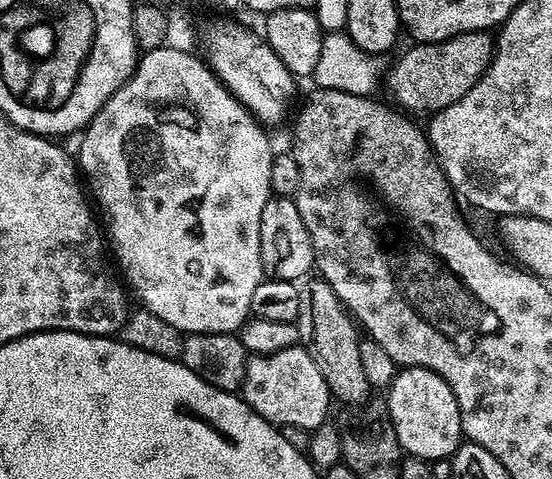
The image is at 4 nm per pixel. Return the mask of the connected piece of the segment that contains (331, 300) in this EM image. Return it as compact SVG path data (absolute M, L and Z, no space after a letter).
M311 276L302 279L298 288L298 334L300 347L317 363L332 399L345 404L359 404L371 387L360 360L360 335L354 319L324 280Z

